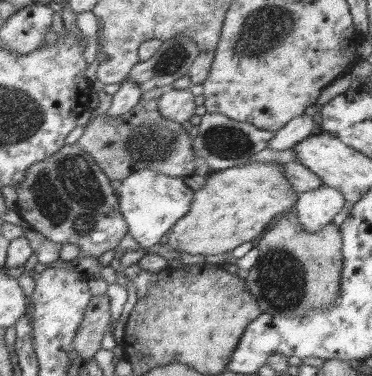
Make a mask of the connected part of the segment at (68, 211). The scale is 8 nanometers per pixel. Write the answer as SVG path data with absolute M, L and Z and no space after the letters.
M78 143L64 145L26 170L26 178L16 187L18 214L52 242L76 244L80 256L97 258L116 248L129 231L110 181Z

